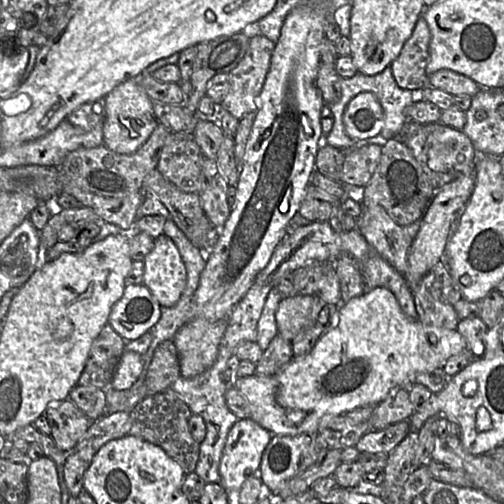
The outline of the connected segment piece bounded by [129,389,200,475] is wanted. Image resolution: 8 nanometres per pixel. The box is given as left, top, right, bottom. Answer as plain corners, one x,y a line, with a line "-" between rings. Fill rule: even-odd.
166,389
146,396
129,413
129,434
161,447
179,463
185,475
190,474
195,471
200,452
200,444
194,440
189,429
188,421
192,414
189,406
177,394

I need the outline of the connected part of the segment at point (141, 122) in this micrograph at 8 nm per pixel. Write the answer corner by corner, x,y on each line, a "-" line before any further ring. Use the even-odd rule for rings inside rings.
131,79
117,85
105,96
104,100
103,145
118,154
136,152
150,138
159,124
153,110
152,100
144,89

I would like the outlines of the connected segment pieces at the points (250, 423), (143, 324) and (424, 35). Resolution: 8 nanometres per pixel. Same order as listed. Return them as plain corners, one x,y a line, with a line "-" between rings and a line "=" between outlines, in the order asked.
251,418
239,419
228,432
219,473
225,490
239,491
244,482
259,473
263,451
269,444
272,434
=
142,284
127,285
123,296
111,308
108,323
124,340
136,340
158,322
161,306
150,290
=
421,16
398,57
389,65
400,88
420,92
426,86
430,86
426,73
430,37
427,22

